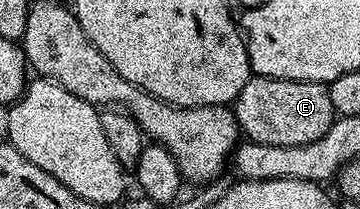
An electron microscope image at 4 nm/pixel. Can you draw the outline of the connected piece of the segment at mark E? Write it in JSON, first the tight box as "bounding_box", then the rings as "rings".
{"bounding_box":[234,78,337,145],"rings":[[[249,78],[246,88],[238,95],[234,103],[236,123],[240,126],[241,135],[249,142],[262,145],[304,145],[326,135],[337,117],[334,104],[330,104],[330,92],[323,82],[299,82],[281,78]]]}

